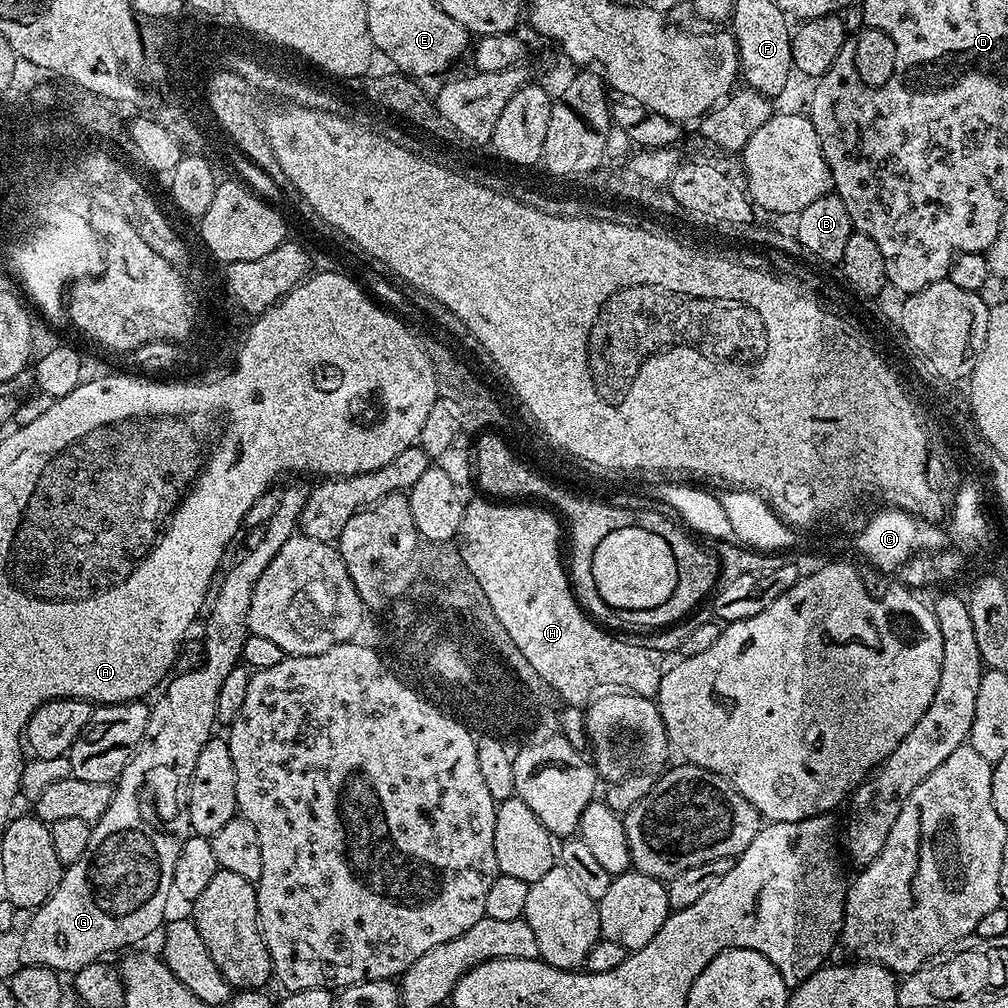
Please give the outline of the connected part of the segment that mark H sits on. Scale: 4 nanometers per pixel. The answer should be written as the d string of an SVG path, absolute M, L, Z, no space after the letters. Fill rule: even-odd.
M475 498L464 509L458 549L515 645L538 673L558 690L565 705L587 705L601 690L655 697L666 671L663 654L648 644L627 644L619 640L624 638L605 630L577 604L562 552L560 556L560 526L562 528L561 521L547 507L532 502L493 502L488 498Z

